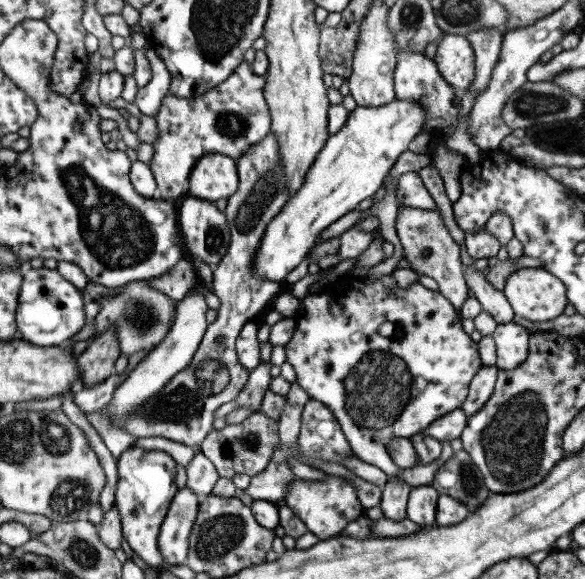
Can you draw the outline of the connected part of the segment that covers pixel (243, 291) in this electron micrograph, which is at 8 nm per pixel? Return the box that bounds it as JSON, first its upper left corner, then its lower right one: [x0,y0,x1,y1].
[100,131,288,445]

